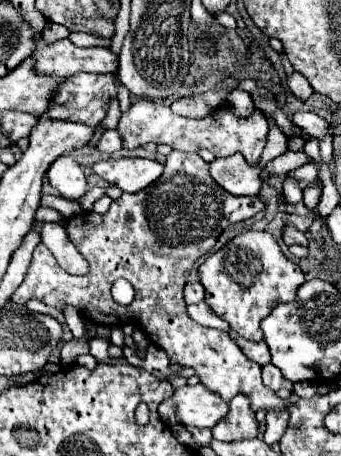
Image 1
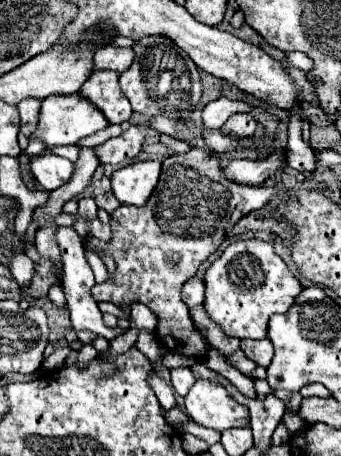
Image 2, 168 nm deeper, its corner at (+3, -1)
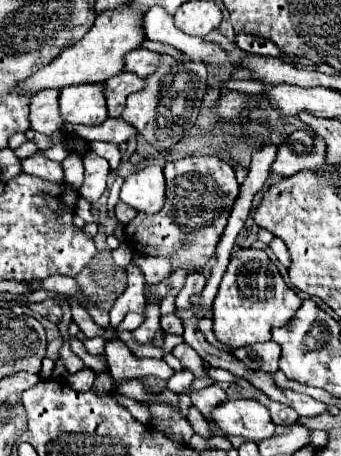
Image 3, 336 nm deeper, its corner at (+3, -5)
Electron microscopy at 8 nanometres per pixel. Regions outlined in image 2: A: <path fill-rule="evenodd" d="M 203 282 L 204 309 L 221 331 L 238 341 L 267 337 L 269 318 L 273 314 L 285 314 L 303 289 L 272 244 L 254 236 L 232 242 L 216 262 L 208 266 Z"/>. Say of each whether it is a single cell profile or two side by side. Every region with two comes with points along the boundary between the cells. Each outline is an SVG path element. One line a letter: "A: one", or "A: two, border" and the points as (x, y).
A: one

